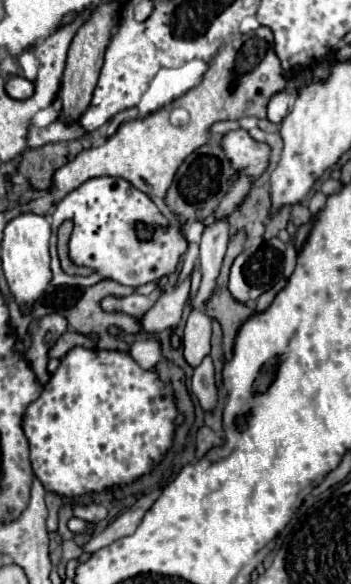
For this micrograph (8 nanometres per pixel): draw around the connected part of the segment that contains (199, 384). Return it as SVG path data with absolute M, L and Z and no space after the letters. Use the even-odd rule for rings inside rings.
M209 355L195 369L193 379L191 379L191 387L193 387L193 393L197 395L203 409L213 409L215 407L217 389L215 389L215 377L213 377L213 363L211 363Z

